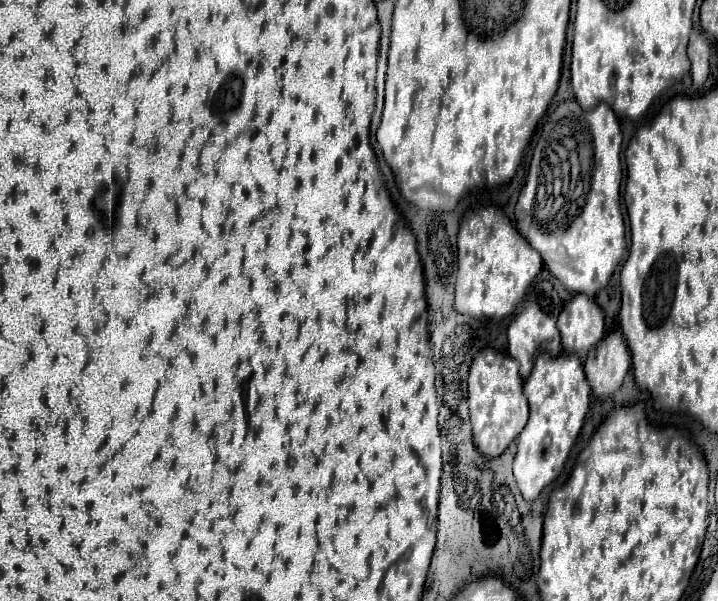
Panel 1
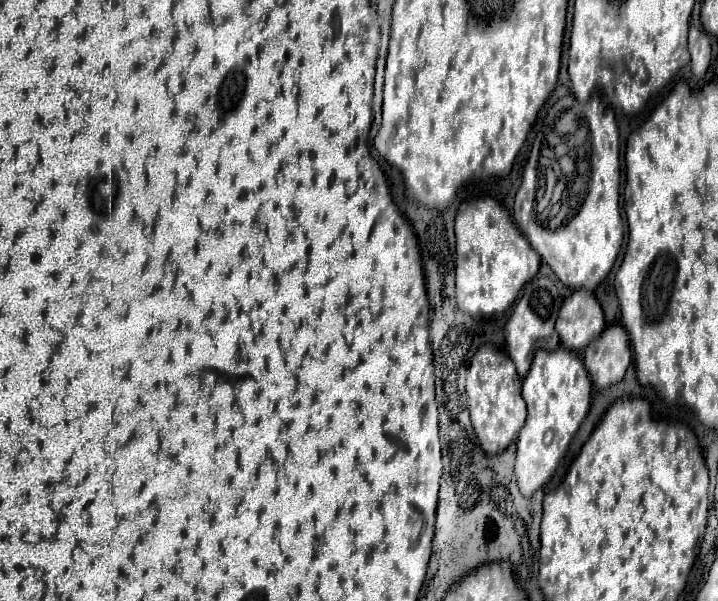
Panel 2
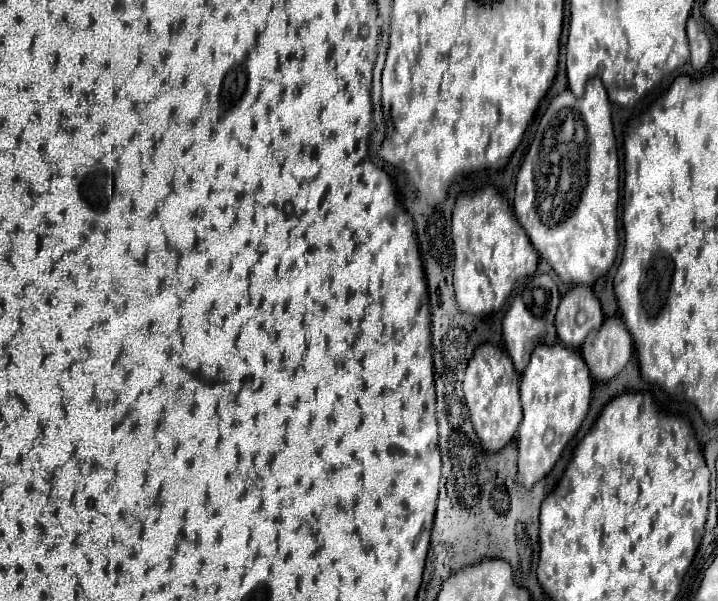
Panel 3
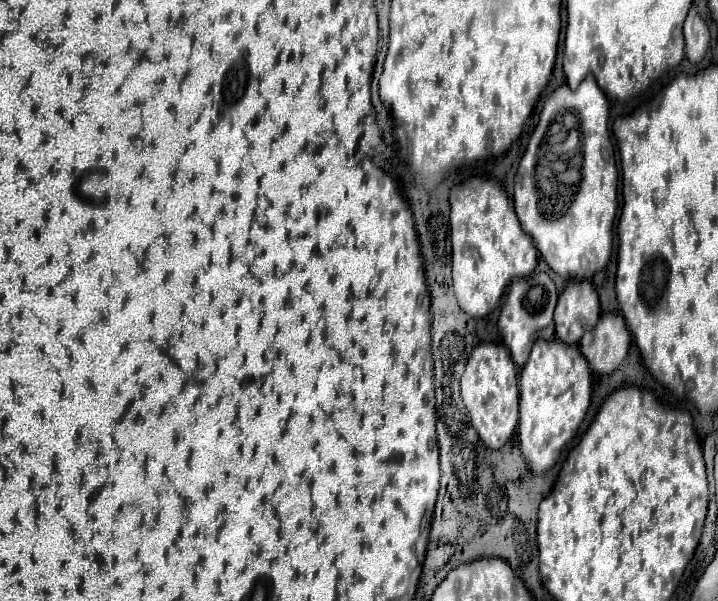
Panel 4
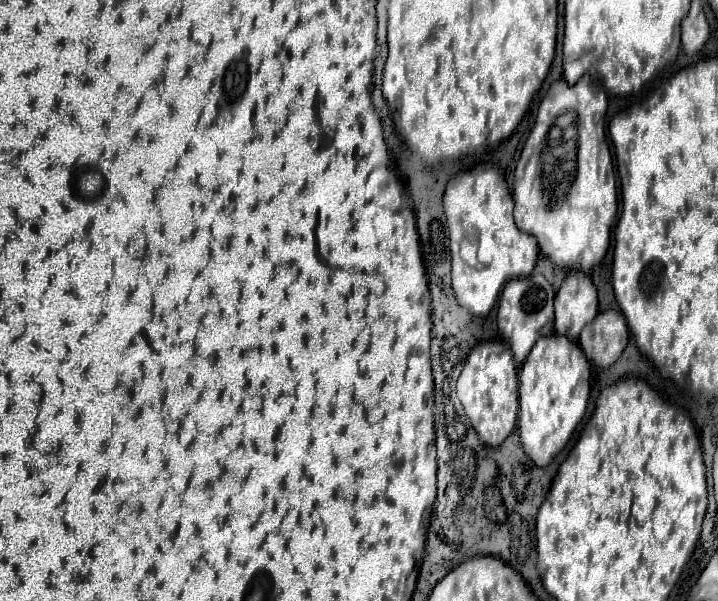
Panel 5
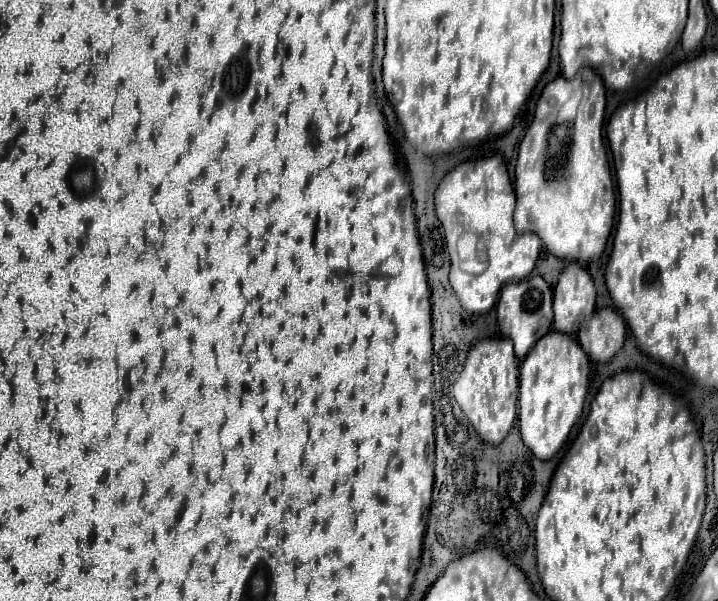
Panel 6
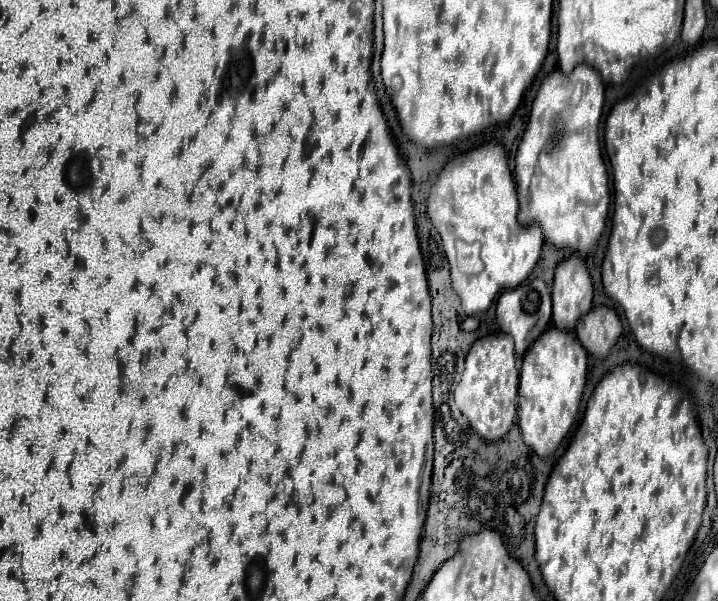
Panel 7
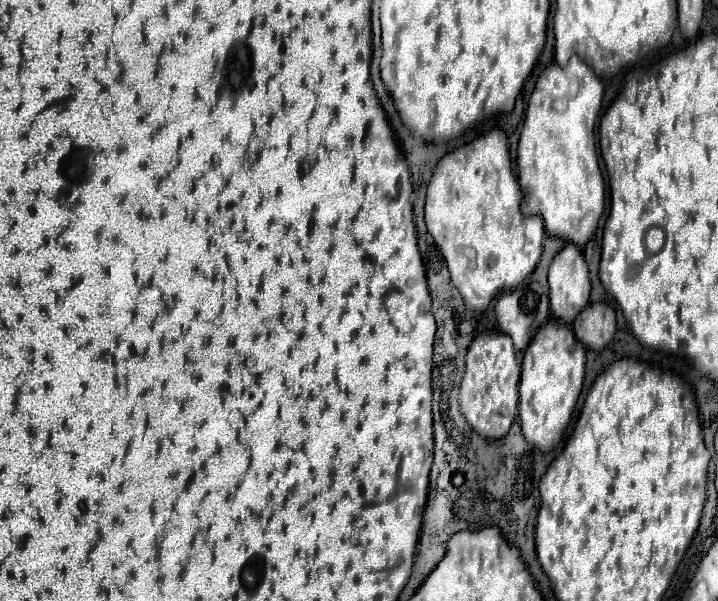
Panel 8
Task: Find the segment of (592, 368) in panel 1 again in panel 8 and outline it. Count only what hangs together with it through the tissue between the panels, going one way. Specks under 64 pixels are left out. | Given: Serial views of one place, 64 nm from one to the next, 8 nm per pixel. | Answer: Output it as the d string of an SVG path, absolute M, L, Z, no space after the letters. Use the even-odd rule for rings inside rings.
M594 302L572 324L576 338L590 350L602 350L616 334L616 314L604 302Z

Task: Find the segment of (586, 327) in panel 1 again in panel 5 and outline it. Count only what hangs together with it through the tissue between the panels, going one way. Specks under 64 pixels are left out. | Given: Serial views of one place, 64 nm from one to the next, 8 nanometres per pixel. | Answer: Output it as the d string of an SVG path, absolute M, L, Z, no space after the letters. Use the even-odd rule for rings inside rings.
M568 272L554 300L556 334L578 340L580 330L598 314L596 288L588 274Z

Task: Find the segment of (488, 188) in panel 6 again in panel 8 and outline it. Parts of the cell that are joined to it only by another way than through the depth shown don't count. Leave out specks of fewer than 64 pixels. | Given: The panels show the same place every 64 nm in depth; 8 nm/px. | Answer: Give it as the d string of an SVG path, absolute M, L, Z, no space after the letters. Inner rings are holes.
M494 128L438 160L426 192L424 222L428 234L444 254L452 284L462 294L468 310L486 310L494 296L502 290L514 290L536 268L542 254L544 224L540 224L540 216L522 214L520 218L520 210L520 184L516 184L516 176L512 172L508 136L504 130Z

